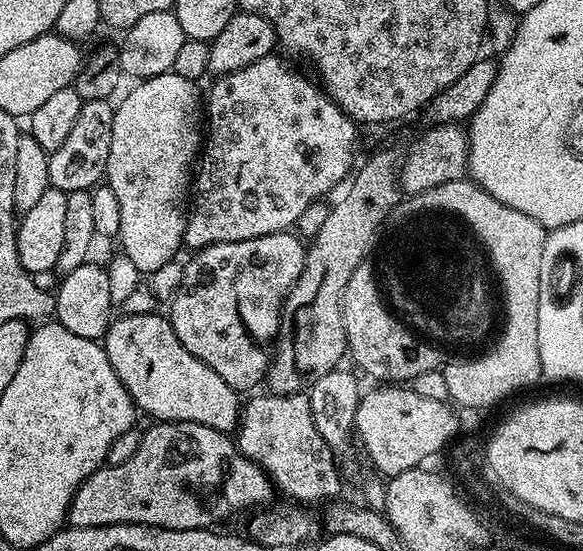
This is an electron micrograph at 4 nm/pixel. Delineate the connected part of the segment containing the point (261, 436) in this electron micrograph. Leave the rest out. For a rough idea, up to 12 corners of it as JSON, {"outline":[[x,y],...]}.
{"outline":[[256,394],[239,451],[276,492],[334,500],[345,479],[306,394]]}

